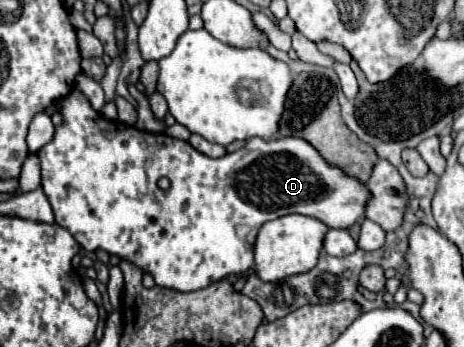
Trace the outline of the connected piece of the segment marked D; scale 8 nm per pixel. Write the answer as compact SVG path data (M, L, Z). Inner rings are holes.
M74 89L72 93L68 93L68 97L64 97L60 101L60 113L62 113L62 125L56 127L54 137L50 143L46 143L36 155L40 159L42 165L42 177L44 177L44 195L48 197L56 223L62 225L64 229L68 229L72 233L72 237L86 249L86 251L96 251L96 249L104 249L110 255L118 255L126 261L132 261L134 265L138 265L144 273L150 273L156 281L156 285L160 287L168 287L168 289L176 289L176 291L198 291L204 289L228 275L240 275L246 273L252 265L254 265L254 243L256 243L256 235L258 229L272 219L290 215L290 213L300 213L300 215L308 215L308 217L316 217L322 223L326 223L328 227L334 229L348 229L354 223L358 223L364 217L366 211L366 203L372 197L372 193L366 189L366 185L350 175L346 175L340 167L328 163L308 141L300 139L300 137L276 137L272 141L264 141L264 139L248 139L246 145L240 151L234 153L226 153L224 157L212 159L206 157L204 153L196 151L188 141L180 141L174 139L166 133L148 133L148 131L140 131L132 125L124 125L120 121L110 121L104 119L92 105L90 101L84 97L82 91ZM160 177L168 177L170 179L170 189L162 191L158 187L158 179Z

